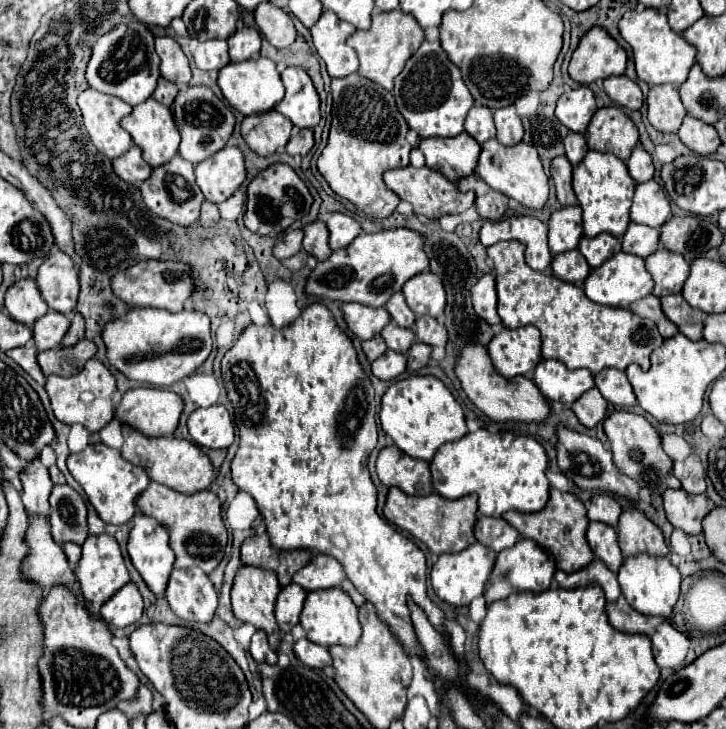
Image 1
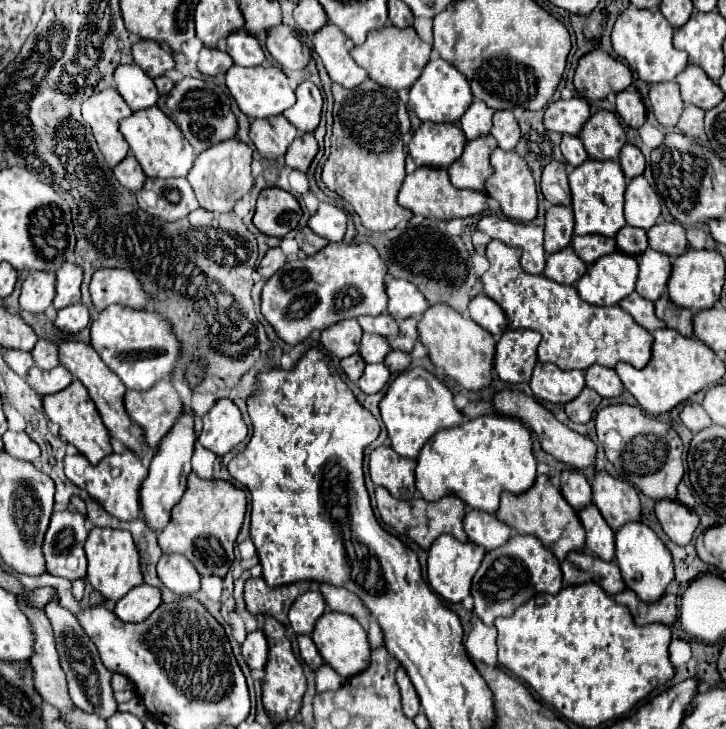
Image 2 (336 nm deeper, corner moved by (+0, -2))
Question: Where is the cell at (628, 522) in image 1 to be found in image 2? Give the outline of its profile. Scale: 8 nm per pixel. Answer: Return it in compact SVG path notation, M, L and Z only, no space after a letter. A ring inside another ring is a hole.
M599 470L591 480L591 488L593 488L593 504L599 508L605 522L615 532L627 522L641 520L639 496L631 484L613 478L605 470Z

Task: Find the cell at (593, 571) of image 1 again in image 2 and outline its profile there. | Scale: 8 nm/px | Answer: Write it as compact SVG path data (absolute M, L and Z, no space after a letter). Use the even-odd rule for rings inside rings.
M571 552L561 562L561 572L565 584L583 584L583 582L597 582L603 586L605 594L615 596L617 592L625 590L625 582L615 562L605 562L597 556L589 556L585 552Z

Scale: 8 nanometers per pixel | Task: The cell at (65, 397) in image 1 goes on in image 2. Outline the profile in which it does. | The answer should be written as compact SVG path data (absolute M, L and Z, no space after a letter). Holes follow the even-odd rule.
M73 380L65 390L57 392L57 394L49 394L43 398L43 410L47 414L47 418L55 424L59 424L61 428L61 438L69 444L73 444L91 464L97 464L101 458L109 456L111 450L111 436L105 428L105 424L99 418L99 412L93 404L93 400L89 398L85 386L79 380Z

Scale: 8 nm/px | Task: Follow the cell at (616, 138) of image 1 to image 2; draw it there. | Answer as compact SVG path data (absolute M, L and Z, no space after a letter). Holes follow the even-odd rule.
M599 110L597 114L593 114L585 122L579 136L589 158L595 160L617 160L623 144L627 142L617 116L607 110Z

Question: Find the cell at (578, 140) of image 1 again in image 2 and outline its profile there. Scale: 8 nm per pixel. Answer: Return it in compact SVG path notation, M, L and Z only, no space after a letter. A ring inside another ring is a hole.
M565 134L563 140L561 140L561 152L563 152L565 162L567 162L569 166L579 166L581 162L587 160L585 146L583 146L581 138L577 138L577 136L569 136L569 134Z

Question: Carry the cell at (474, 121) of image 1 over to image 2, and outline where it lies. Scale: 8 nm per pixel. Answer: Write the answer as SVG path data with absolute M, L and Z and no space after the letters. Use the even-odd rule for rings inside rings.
M473 100L473 104L467 108L467 112L459 118L461 130L465 132L467 140L487 136L491 130L491 116L493 116L493 110L485 102Z

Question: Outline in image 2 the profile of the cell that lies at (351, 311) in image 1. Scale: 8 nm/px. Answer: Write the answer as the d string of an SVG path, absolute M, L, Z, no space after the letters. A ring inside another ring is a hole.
M343 320L321 332L321 344L337 358L347 358L359 350L361 326L357 320Z

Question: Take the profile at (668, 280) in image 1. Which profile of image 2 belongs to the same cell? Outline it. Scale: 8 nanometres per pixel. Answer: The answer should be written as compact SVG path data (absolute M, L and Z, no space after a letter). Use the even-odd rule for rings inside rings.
M649 248L647 252L641 254L639 260L637 292L643 298L655 302L657 298L649 298L649 296L663 296L669 276L671 276L671 258Z

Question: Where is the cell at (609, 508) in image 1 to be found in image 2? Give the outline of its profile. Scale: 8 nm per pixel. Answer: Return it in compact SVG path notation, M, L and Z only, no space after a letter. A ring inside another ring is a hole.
M577 470L561 472L561 494L575 510L581 510L591 502L591 486L587 478Z

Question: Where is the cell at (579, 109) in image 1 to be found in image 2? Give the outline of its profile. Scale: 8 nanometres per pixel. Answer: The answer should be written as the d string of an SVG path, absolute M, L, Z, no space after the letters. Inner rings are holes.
M573 96L571 100L557 100L549 104L543 116L545 128L559 132L559 134L573 134L577 136L583 124L589 120L589 104L581 96Z

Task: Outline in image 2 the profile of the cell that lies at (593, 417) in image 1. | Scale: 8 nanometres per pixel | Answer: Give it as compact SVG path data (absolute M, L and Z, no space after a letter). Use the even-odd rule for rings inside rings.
M585 388L575 400L571 400L569 404L565 404L565 412L567 416L577 422L577 424L585 424L591 420L593 412L597 410L601 402L601 396L597 392L593 392L591 388Z

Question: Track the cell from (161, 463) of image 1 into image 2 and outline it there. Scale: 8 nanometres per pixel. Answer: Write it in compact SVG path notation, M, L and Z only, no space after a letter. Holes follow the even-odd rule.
M53 340L59 348L59 364L65 366L77 380L81 380L81 384L87 388L91 400L95 402L103 424L107 426L109 434L117 440L121 440L129 450L137 452L137 450L147 450L147 444L143 440L143 430L127 416L125 408L123 408L123 394L125 394L125 386L121 384L121 380L117 380L117 376L113 376L113 372L109 372L109 368L105 368L103 360L99 360L97 352L79 340Z

